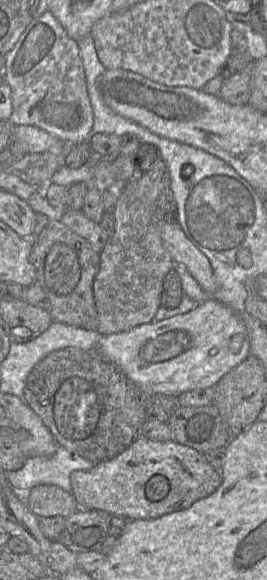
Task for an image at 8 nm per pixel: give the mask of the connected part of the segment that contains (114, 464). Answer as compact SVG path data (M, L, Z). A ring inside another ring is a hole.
M140 436L116 457L96 463L87 471L70 474L71 493L81 509L97 509L130 520L156 519L189 508L194 502L212 494L222 483L221 471L214 469L203 454L173 440L158 441Z

